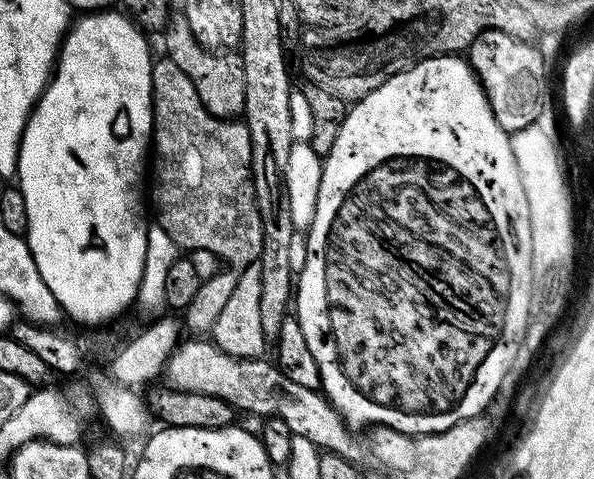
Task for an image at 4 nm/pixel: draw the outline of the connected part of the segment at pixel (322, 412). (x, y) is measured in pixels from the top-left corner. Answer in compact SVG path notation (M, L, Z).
M214 340L186 341L167 360L166 388L216 396L233 405L236 410L260 413L263 419L279 417L289 427L291 434L309 439L321 451L336 453L354 463L361 462L362 443L355 441L351 434L354 432L319 389L300 387L298 383L293 383L293 379L279 372L278 364L271 362L270 365L255 357L234 357L233 354L218 349L220 346Z

